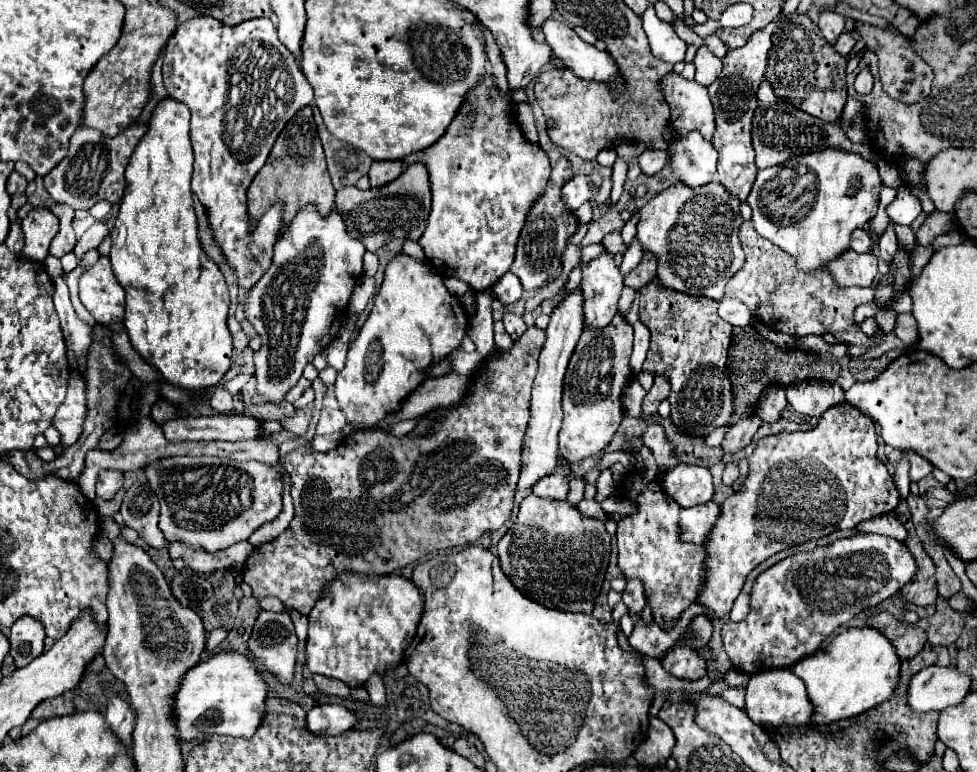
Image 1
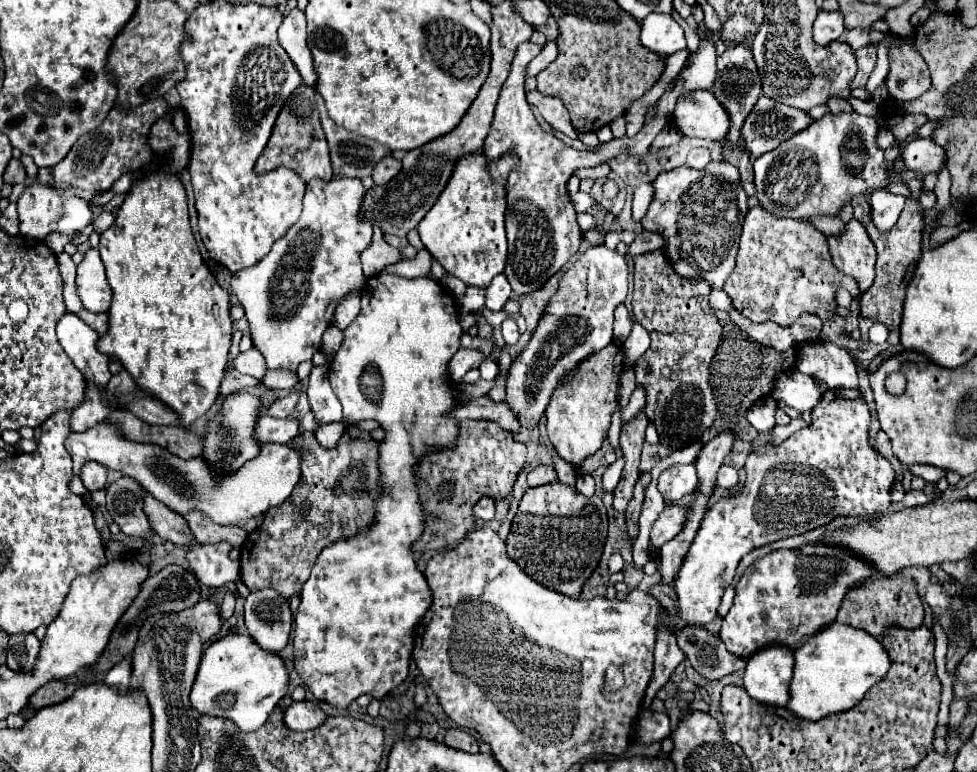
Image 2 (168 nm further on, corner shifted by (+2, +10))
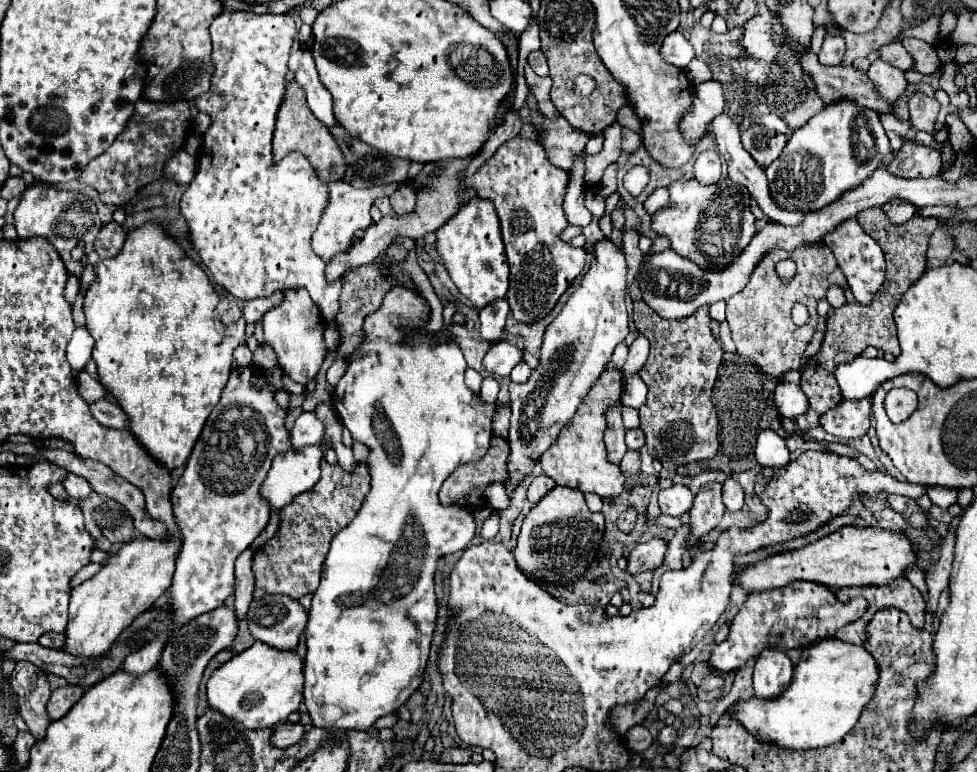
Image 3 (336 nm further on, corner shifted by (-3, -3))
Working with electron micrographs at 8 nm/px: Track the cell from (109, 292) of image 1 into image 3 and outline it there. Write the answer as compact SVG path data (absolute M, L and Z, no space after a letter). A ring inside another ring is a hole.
M87 264L81 272L81 286L79 286L79 292L85 296L85 292L91 288L91 284L95 282L95 266L93 264Z

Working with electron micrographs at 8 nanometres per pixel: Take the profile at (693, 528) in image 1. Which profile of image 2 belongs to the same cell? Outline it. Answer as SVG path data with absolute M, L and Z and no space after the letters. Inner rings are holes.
M668 505L660 513L660 517L654 521L652 531L650 531L650 549L658 551L666 541L678 535L678 531L684 527L688 515L688 507L676 507Z

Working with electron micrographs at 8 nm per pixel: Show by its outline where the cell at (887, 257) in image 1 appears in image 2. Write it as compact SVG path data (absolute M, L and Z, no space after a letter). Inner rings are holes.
M878 191L870 195L870 205L872 205L872 219L876 223L878 229L882 231L890 231L902 209L904 209L904 197L902 195L894 195L894 193L886 193L886 191Z

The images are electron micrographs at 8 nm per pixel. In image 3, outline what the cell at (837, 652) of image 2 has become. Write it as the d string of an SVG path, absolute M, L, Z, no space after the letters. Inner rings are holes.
M829 638L829 640L817 642L815 646L803 648L801 660L793 672L793 682L783 696L779 696L775 702L763 702L759 698L741 700L735 704L735 718L763 742L775 742L787 748L829 746L833 742L839 742L857 724L861 710L875 694L877 680L879 680L879 664L863 646Z

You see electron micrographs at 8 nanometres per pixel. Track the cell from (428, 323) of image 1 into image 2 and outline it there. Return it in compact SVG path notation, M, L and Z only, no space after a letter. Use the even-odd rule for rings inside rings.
M386 272L368 279L360 297L362 309L346 327L342 347L332 357L328 377L344 407L346 421L374 419L386 433L380 441L378 461L378 467L382 467L382 497L374 503L374 525L366 533L322 549L310 579L302 587L294 629L294 669L300 681L318 701L326 701L336 709L348 709L364 693L382 699L408 675L414 647L412 633L432 603L428 583L418 571L410 549L418 541L418 535L422 535L426 521L434 519L418 501L414 465L418 465L424 453L454 449L458 437L458 419L450 415L458 399L448 375L450 357L460 349L462 337L460 313L454 299L428 277L408 279Z

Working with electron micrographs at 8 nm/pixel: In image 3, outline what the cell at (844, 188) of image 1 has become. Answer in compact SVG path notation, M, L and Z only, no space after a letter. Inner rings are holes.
M847 100L831 104L831 106L823 108L823 112L819 112L815 118L811 118L805 126L795 130L791 134L787 146L783 148L781 156L769 168L765 168L771 198L781 208L787 208L791 212L799 210L799 212L807 214L813 210L821 210L821 208L833 204L835 200L839 200L847 190L861 186L875 170L879 170L883 166L883 158L891 152L893 150L889 146L889 138L879 122L879 116L875 110L859 108Z

